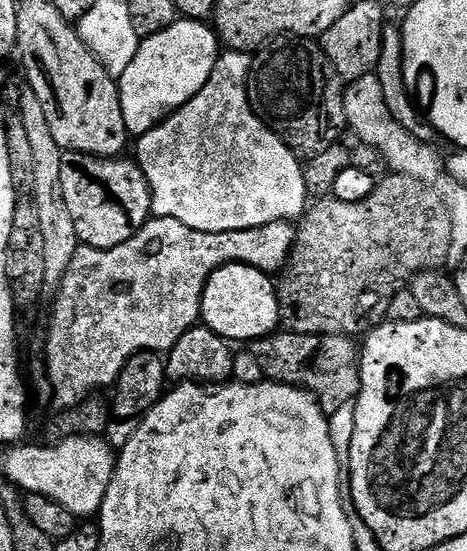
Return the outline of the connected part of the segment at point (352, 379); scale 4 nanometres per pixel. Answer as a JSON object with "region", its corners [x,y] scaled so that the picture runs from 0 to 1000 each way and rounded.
{"region":[[[589,604],[565,615],[542,617],[540,633],[552,653],[561,657],[561,672],[572,690],[617,695],[623,702],[645,702],[662,710],[679,724],[700,755],[717,753],[728,742],[728,735],[764,726],[767,710],[775,704],[775,668],[769,624],[752,610]]]}

